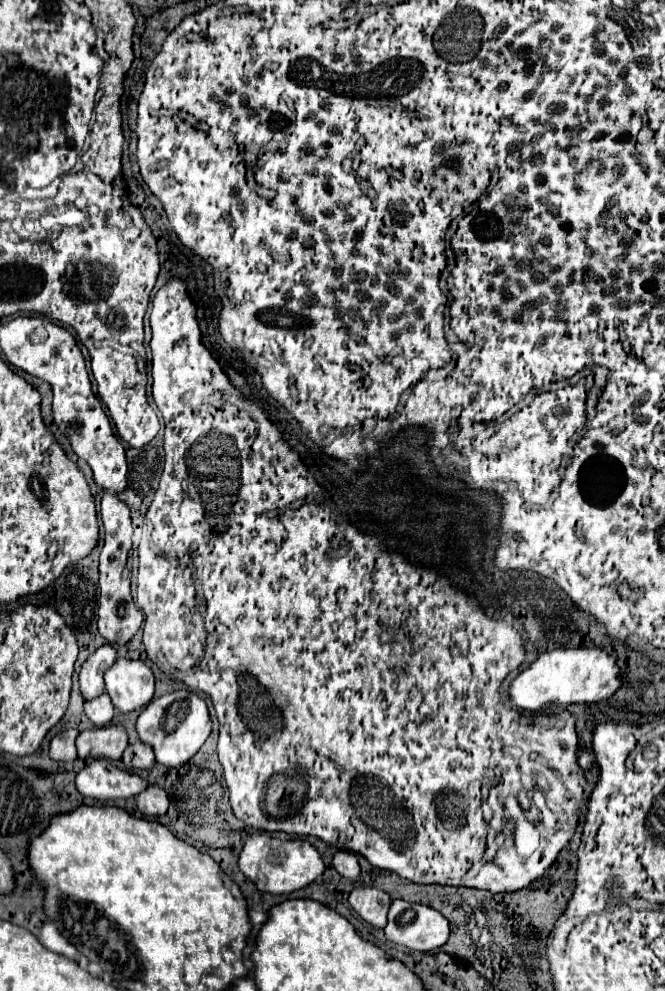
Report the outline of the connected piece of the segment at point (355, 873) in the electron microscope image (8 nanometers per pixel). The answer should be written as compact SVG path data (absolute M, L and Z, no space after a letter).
M338 850L334 854L334 860L332 860L332 866L344 876L344 878L352 878L356 880L360 876L360 866L358 866L358 860L356 860L356 854L352 852L344 852L344 850Z

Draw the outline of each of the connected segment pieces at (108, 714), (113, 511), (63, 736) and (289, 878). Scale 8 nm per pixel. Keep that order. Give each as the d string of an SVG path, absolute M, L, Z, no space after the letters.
M102 694L102 696L94 698L94 700L88 700L84 704L84 712L92 720L94 726L106 726L114 718L114 704L106 694Z
M104 492L100 502L100 516L104 526L104 548L100 552L100 610L98 610L98 630L112 644L126 644L142 626L142 612L136 608L130 596L130 578L126 578L128 554L132 550L132 522L128 506L114 494Z
M74 728L56 734L50 742L50 758L56 762L74 762L78 758L76 744L74 744L76 736L78 736L78 730Z
M252 834L238 856L238 868L258 886L258 890L270 894L288 894L314 882L326 866L318 850L306 840L300 840L300 846L294 848L290 842L280 842L266 834Z

